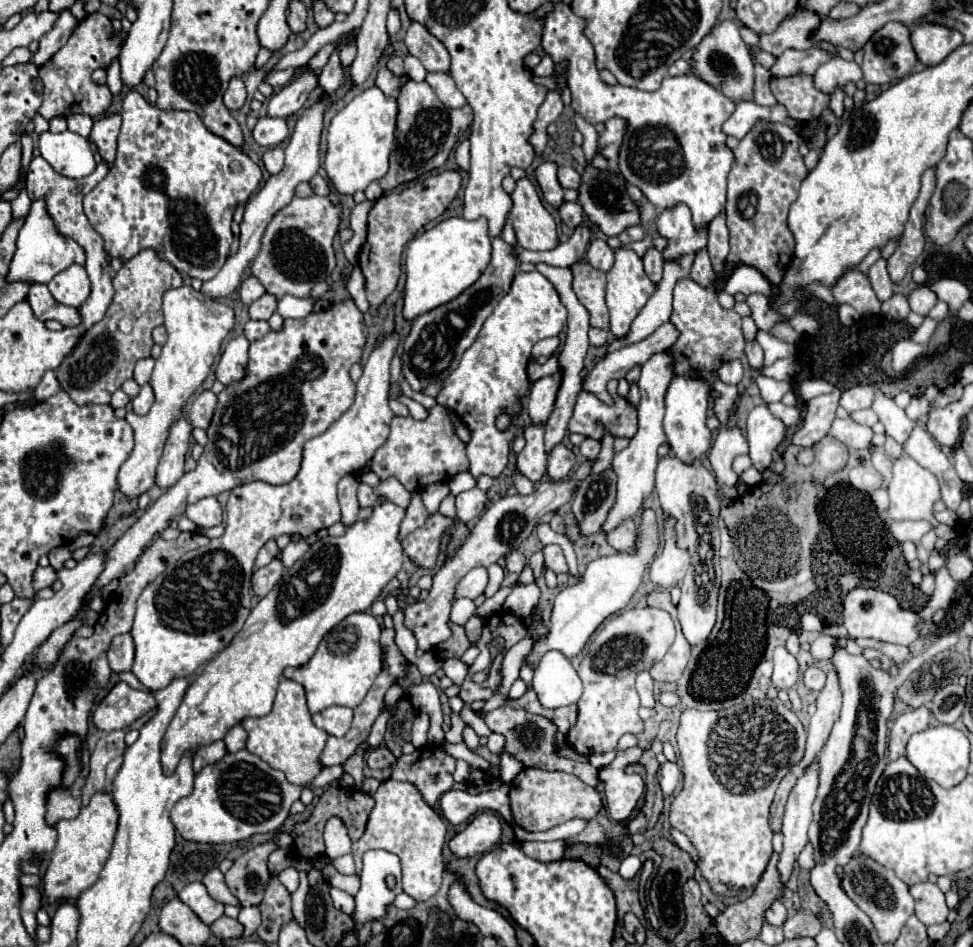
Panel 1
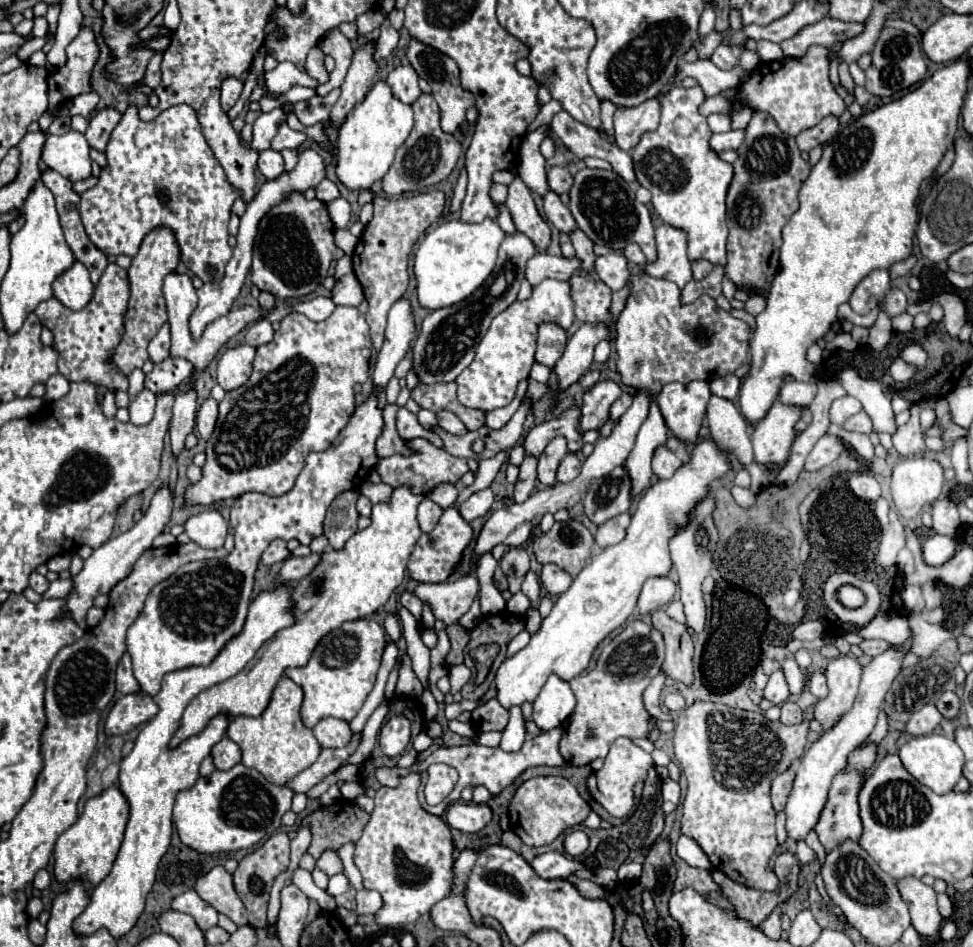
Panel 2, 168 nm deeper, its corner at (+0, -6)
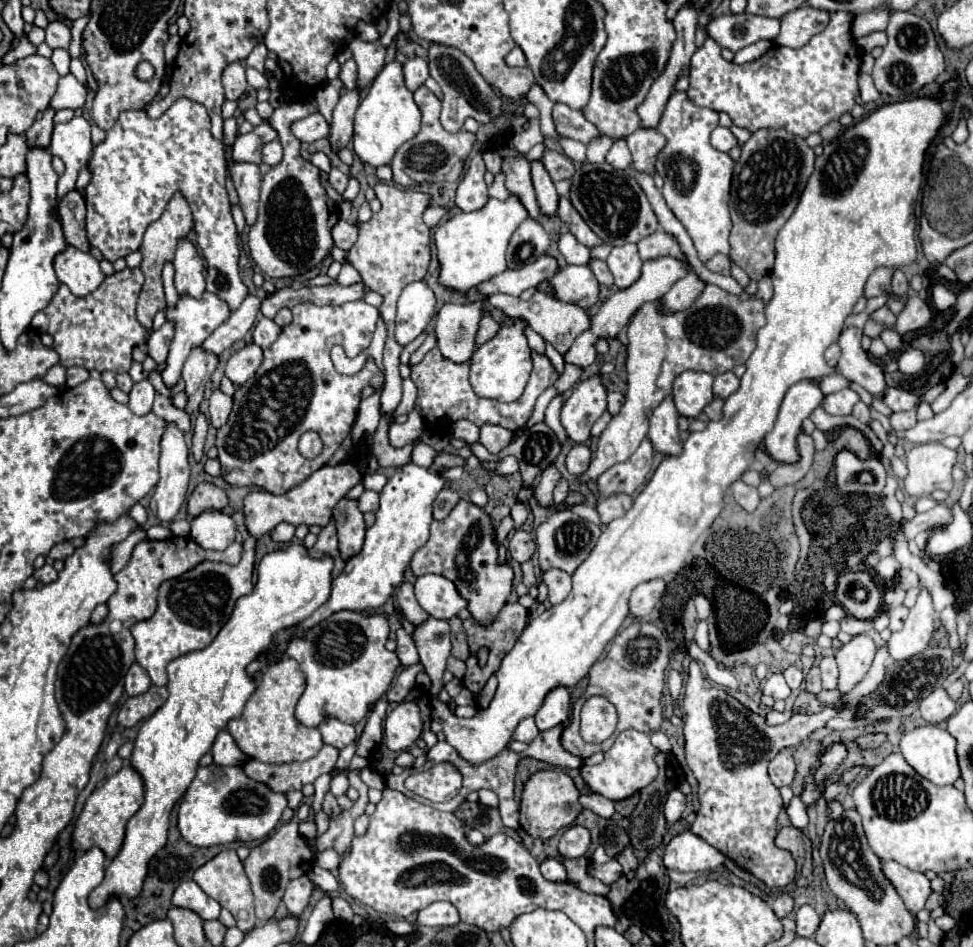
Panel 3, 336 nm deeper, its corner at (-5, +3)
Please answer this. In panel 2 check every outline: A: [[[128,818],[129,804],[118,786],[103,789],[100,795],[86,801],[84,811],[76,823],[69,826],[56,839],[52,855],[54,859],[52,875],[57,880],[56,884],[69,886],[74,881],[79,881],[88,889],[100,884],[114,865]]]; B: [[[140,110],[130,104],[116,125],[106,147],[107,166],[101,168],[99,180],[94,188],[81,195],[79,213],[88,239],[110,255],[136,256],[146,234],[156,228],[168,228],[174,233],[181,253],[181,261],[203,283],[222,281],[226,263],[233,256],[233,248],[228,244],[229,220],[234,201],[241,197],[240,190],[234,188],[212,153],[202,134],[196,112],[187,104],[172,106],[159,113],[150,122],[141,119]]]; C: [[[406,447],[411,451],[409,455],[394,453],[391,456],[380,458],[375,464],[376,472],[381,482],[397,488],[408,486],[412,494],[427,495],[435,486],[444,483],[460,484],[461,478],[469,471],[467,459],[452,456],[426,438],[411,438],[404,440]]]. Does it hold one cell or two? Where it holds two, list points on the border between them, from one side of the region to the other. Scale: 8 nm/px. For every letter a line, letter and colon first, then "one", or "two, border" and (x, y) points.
A: one
B: one
C: one

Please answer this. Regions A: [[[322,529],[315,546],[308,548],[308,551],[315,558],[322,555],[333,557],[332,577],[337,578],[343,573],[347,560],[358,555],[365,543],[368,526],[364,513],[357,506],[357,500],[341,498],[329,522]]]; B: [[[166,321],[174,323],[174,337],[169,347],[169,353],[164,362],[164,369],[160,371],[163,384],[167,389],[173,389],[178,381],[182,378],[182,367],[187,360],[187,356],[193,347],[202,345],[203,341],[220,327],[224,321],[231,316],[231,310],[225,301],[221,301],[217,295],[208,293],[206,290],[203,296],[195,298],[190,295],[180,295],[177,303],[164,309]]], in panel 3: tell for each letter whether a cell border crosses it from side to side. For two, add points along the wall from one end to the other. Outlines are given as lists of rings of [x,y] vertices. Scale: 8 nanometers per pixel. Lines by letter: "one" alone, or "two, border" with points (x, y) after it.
A: two, border (331, 517), (335, 521), (339, 556), (345, 562)
B: one

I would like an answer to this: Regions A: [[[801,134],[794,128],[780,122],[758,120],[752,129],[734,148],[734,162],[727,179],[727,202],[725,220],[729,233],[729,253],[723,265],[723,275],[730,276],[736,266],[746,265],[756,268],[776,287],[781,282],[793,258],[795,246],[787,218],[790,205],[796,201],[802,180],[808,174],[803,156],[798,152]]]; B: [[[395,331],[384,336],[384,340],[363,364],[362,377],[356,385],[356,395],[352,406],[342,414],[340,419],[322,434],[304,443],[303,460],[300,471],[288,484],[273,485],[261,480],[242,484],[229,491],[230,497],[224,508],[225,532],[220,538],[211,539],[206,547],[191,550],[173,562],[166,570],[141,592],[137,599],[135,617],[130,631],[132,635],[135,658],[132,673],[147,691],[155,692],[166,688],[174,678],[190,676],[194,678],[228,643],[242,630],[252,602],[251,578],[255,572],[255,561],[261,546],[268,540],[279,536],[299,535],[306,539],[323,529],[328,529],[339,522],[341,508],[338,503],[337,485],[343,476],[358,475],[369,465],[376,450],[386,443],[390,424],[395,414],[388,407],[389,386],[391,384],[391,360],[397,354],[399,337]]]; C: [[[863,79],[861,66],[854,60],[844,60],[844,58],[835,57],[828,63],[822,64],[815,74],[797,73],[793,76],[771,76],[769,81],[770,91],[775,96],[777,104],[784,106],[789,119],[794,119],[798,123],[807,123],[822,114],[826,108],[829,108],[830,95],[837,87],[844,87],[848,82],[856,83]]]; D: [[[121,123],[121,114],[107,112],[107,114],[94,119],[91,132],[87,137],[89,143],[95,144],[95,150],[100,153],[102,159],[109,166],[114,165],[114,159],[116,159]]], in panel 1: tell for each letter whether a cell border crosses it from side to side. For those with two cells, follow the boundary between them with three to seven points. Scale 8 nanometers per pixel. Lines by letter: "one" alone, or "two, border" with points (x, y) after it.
A: one
B: one
C: two, border (813, 75), (813, 83), (830, 94)
D: one

